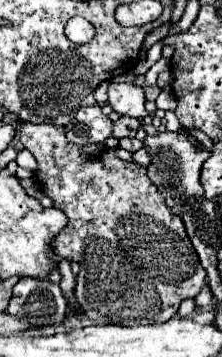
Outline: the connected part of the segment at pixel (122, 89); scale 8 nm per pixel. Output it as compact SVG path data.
M110 83L108 87L108 103L118 115L144 119L148 115L144 101L144 91L134 83Z

